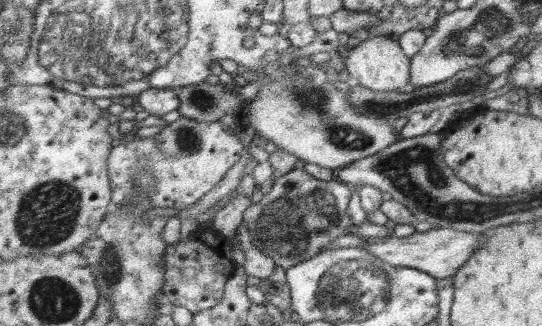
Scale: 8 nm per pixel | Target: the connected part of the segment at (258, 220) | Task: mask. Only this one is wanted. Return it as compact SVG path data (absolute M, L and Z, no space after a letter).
M302 168L294 169L278 177L270 192L263 197L256 197L255 202L246 209L244 221L251 236L251 243L256 250L268 255L287 271L318 255L321 250L324 251L330 242L340 241L340 235L344 235L348 227L356 225L356 221L352 221L352 209L348 209L348 205L352 205L352 197L356 197L356 192L357 187L353 185L334 179L324 181L320 176L313 177L312 173L306 173Z

